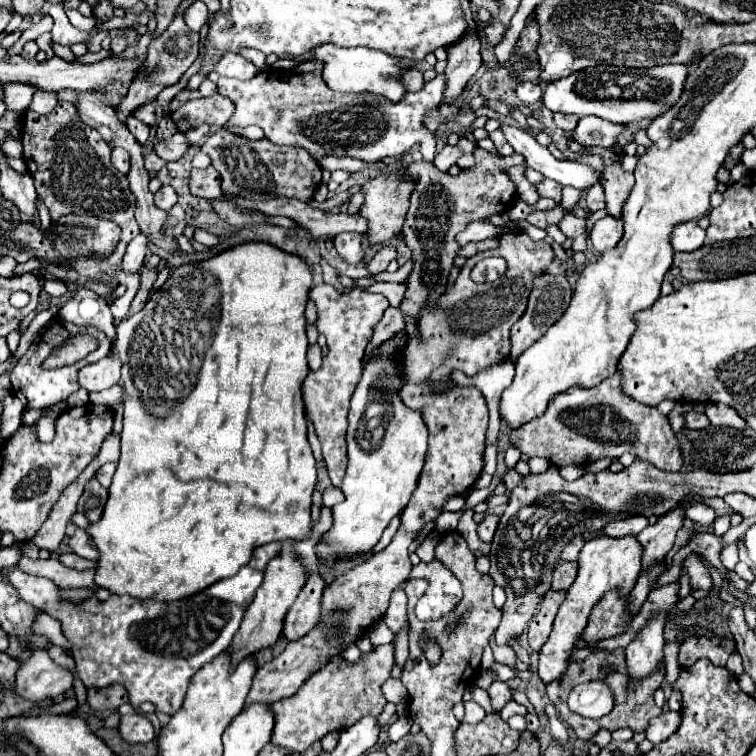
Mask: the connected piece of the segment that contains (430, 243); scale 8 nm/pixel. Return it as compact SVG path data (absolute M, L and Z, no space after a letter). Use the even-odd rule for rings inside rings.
M476 148L476 164L472 168L462 170L458 176L450 176L446 172L440 172L430 162L412 162L408 168L408 174L416 178L416 190L412 192L412 206L408 210L408 218L404 222L404 240L408 248L412 250L414 268L408 274L406 280L406 294L400 308L389 306L382 319L376 324L374 334L364 352L366 366L372 350L377 348L383 341L390 339L393 335L405 330L406 320L404 314L412 314L414 320L418 320L420 304L424 304L428 298L438 298L440 292L446 290L448 272L452 268L452 260L460 250L460 244L456 242L456 234L464 230L474 220L484 220L494 214L504 214L510 204L516 200L518 190L516 184L508 178L508 168L518 166L524 162L524 156L512 154L494 158L490 152Z

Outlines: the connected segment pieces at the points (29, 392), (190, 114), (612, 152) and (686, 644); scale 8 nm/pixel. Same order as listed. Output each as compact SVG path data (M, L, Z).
M42 328L42 330L36 334L36 338L34 338L34 342L30 344L28 352L18 360L18 364L14 366L14 370L12 370L12 374L10 374L10 378L12 378L12 390L18 392L16 396L22 400L22 404L24 404L26 408L48 408L48 406L54 406L54 404L66 400L70 394L74 394L74 392L78 390L78 370L84 368L86 364L92 364L92 362L104 358L104 356L110 352L110 338L108 338L102 330L92 328L92 330L86 330L86 332L92 334L92 336L96 336L96 338L100 340L98 350L90 352L86 358L78 360L78 362L72 364L72 366L62 366L62 368L56 368L56 370L44 370L44 368L42 368L42 360L52 352L52 346L58 346L60 336L64 338L64 336L70 336L70 334L52 334L52 336L48 336L48 328Z
M216 94L210 98L198 98L198 100L188 100L184 106L174 110L170 118L180 124L182 120L190 128L198 128L200 124L210 124L210 126L224 126L228 118L234 114L234 104Z
M583 146L586 155L597 154L604 160L604 168L600 172L600 186L606 194L606 210L610 216L620 218L620 210L624 204L624 198L628 198L628 190L632 190L634 176L632 172L626 172L622 168L624 154L618 154L618 150L599 146Z
M688 636L680 644L678 664L680 668L690 668L696 660L708 658L714 666L726 666L726 660L734 652L734 640L718 640L704 636Z

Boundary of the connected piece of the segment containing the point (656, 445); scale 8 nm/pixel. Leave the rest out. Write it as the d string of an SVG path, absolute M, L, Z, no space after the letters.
M612 374L612 386L572 388L552 398L552 406L540 418L510 434L510 446L528 456L542 456L554 462L554 466L584 466L602 458L618 458L624 452L664 472L678 472L684 464L680 442L668 418L664 414L660 416L656 408L640 406L628 396L622 396L620 386L616 386L616 374Z

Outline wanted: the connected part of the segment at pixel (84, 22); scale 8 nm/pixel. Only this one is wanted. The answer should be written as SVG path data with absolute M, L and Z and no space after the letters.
M68 10L66 14L68 14L68 20L70 20L70 24L72 24L74 28L82 30L82 32L90 32L90 30L94 28L94 24L96 24L96 18L94 18L94 16L86 18L86 16L82 16L78 10Z

